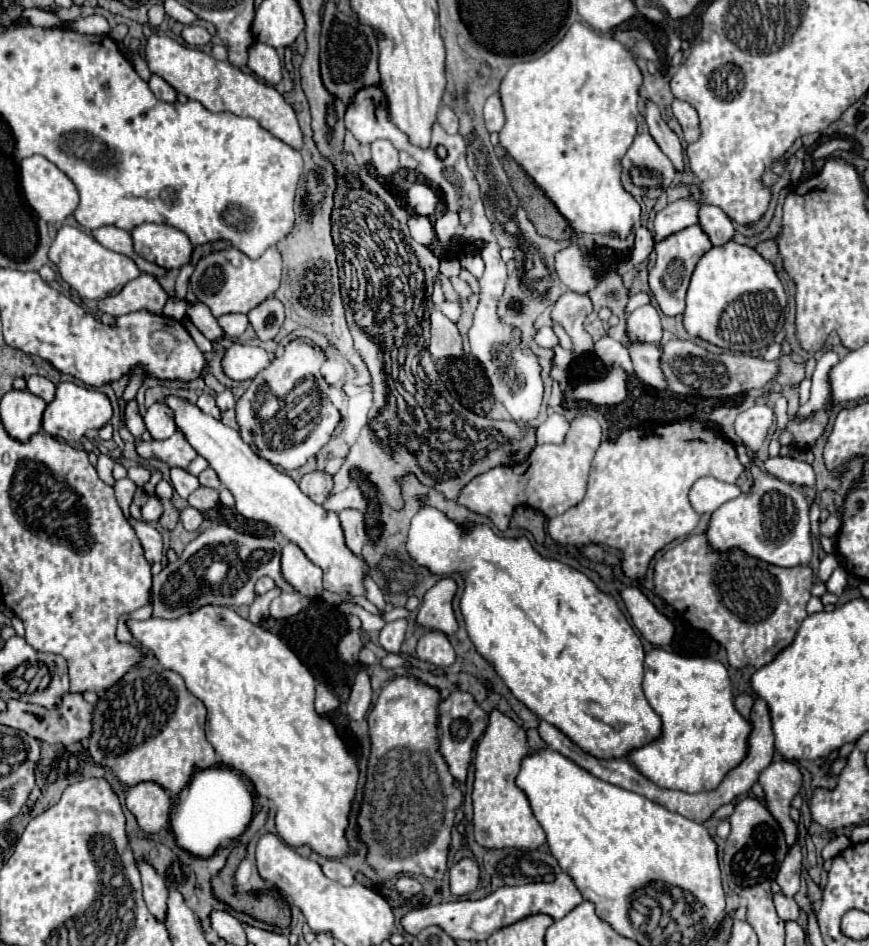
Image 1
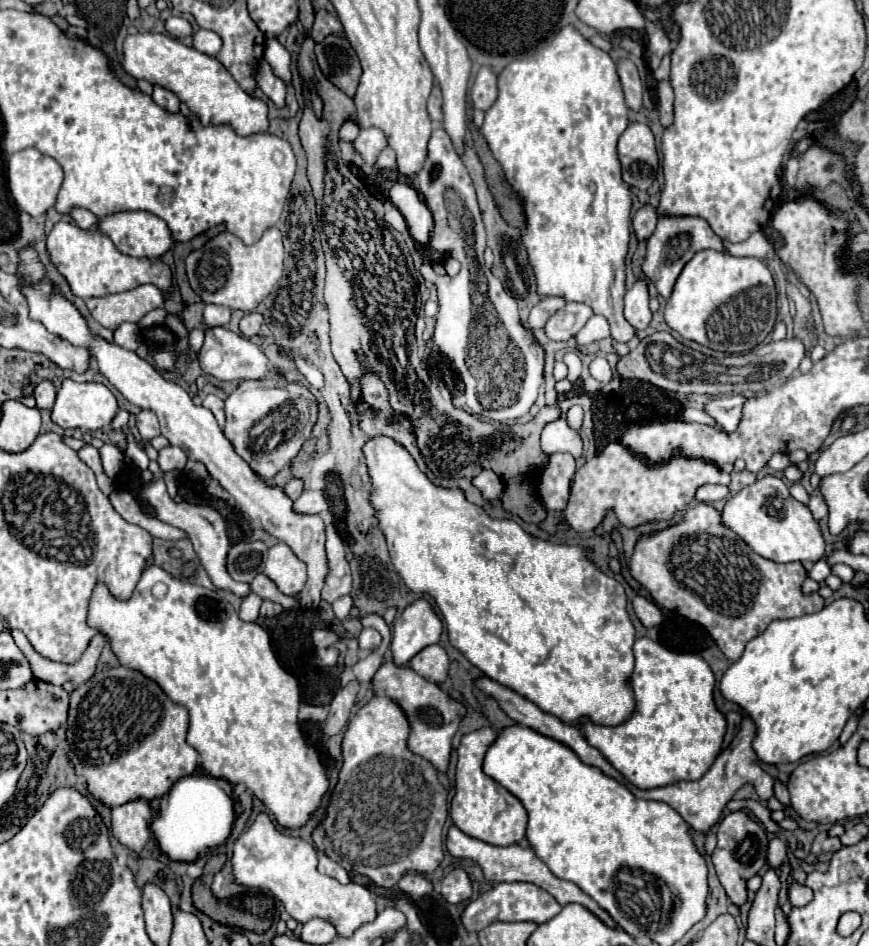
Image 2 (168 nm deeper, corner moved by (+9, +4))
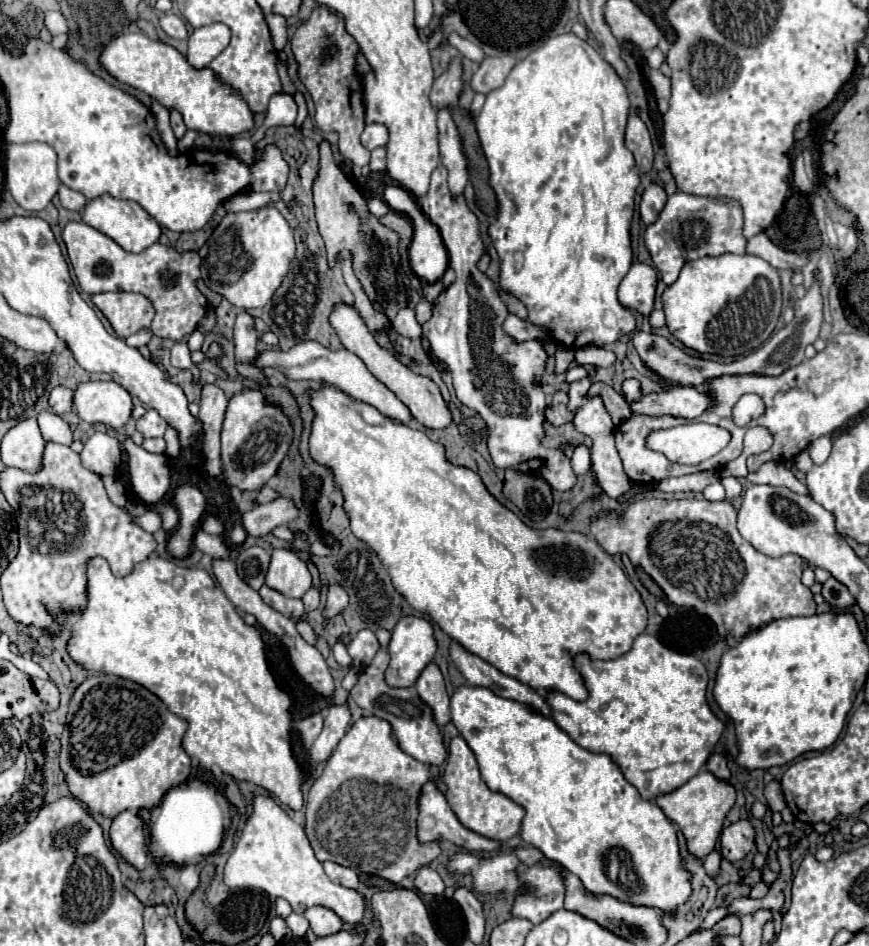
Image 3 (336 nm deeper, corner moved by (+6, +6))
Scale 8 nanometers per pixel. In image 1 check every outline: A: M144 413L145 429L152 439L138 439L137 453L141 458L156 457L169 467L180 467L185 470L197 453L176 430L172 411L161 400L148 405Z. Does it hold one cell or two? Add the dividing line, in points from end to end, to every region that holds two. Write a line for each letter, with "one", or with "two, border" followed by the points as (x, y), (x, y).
A: two, border (176, 431), (168, 438), (162, 440), (152, 439)

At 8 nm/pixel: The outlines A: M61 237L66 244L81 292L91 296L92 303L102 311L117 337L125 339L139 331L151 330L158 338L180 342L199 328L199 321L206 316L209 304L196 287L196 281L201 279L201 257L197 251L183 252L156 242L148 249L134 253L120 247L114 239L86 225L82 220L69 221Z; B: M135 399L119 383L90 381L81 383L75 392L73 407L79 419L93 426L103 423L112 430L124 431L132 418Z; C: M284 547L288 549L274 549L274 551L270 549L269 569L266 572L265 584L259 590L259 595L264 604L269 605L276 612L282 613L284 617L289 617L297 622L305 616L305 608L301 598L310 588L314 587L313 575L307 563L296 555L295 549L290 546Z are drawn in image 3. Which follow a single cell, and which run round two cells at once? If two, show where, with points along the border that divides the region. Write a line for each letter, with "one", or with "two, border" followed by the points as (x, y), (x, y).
A: two, border (90, 295), (106, 291), (138, 292), (151, 304), (154, 311), (150, 322), (151, 329)
B: one
C: two, border (265, 584), (286, 596), (300, 599)

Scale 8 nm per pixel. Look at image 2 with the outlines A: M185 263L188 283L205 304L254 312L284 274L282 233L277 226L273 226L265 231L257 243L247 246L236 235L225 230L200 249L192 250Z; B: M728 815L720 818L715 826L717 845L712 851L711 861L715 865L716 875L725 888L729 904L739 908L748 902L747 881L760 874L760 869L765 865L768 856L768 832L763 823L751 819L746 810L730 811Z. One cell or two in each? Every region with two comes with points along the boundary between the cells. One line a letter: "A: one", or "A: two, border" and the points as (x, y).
A: one
B: one

